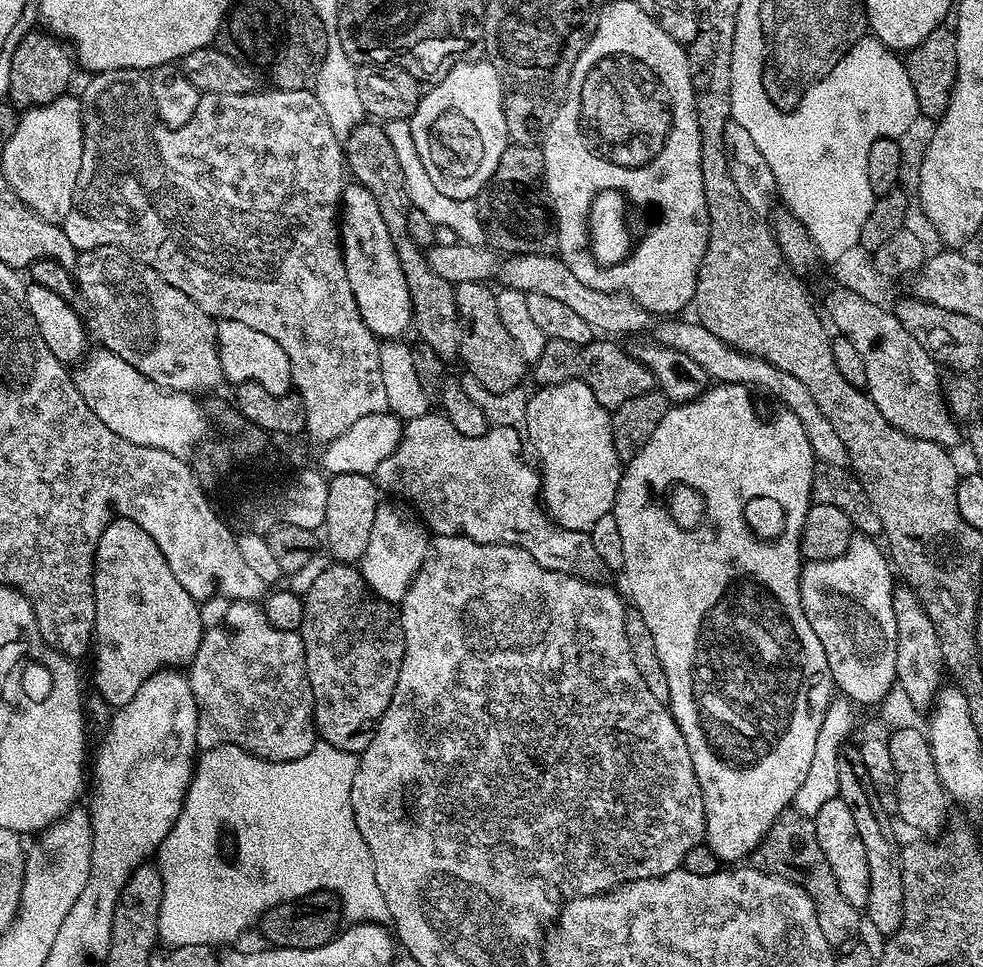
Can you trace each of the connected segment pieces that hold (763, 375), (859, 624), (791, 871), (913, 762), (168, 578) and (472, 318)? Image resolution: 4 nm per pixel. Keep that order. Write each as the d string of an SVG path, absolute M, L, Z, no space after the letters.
M664 318L655 325L655 343L666 346L670 350L678 350L678 354L686 354L686 358L694 358L702 370L706 370L709 381L718 384L742 384L749 389L765 388L772 396L777 396L781 400L783 407L792 412L798 422L802 422L802 430L806 430L806 438L810 438L810 446L817 461L821 464L848 468L848 455L846 446L842 446L842 438L838 438L838 433L834 431L834 425L826 419L826 414L822 414L818 402L810 395L810 390L794 378L794 374L786 374L786 370L778 370L770 362L758 358L754 354L739 352L737 348L731 348L722 338L714 338L706 326L702 326L695 319L680 320L684 318Z
M863 534L853 535L850 546L846 550L846 554L842 554L838 558L830 558L829 560L809 560L801 567L800 570L800 593L802 594L802 610L806 614L806 618L810 622L814 634L818 634L818 642L822 642L822 650L826 650L826 662L830 662L830 674L832 675L832 683L837 689L840 688L845 697L853 705L859 704L876 704L891 688L896 684L896 659L898 658L898 622L894 618L894 598L892 597L892 589L894 587L894 569L890 563L889 557L886 555L885 549L876 545L875 539L869 538Z
M794 806L778 814L778 818L774 818L774 826L766 830L762 842L758 842L753 850L750 864L760 872L785 876L787 880L806 890L806 894L810 894L814 910L818 914L818 926L822 926L822 935L828 939L829 944L847 945L853 939L851 936L859 930L860 920L862 924L861 913L850 906L846 898L842 898L842 890L838 890L838 882L830 870L830 862L826 862L826 854L822 854L822 846L818 846L816 821L813 817L803 816Z
M916 728L895 729L890 738L890 755L894 761L894 774L898 782L898 810L895 815L906 827L913 828L916 834L935 837L948 820L950 797L938 778L927 735Z
M119 518L110 521L96 547L96 569L92 572L92 585L96 595L96 631L94 633L94 656L96 669L92 680L100 687L99 699L105 705L119 706L130 702L138 694L138 686L155 673L171 669L173 666L191 665L194 654L202 642L205 626L198 616L200 604L182 590L178 578L170 571L170 566L158 550L158 542L138 526L133 520Z
M462 282L455 285L456 305L460 319L460 355L464 360L467 375L478 378L486 390L505 392L511 388L519 388L526 380L526 365L522 354L518 354L518 346L510 339L506 326L502 326L502 318L498 318L498 302L496 292L488 289L484 282Z

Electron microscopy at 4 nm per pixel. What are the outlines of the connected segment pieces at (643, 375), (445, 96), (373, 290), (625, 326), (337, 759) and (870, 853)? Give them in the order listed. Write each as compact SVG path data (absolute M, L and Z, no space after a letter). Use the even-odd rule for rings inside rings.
M593 338L589 344L582 345L548 339L546 346L542 350L542 358L538 358L535 364L531 365L531 379L533 376L537 380L535 383L540 386L557 384L567 380L581 380L586 382L586 386L590 386L590 390L594 390L594 398L598 398L598 402L603 408L615 410L618 406L622 406L622 402L630 402L630 398L638 398L656 388L656 379L652 371L639 364L637 360L633 360L625 349L623 352L616 344L619 343L613 342L608 338Z
M488 60L453 65L445 77L435 81L421 95L408 125L412 145L416 148L418 158L422 158L422 166L426 166L426 174L430 174L430 182L434 182L434 186L438 186L442 194L450 194L450 198L470 200L479 196L492 179L494 170L510 143L504 113L504 87L498 70Z
M352 182L345 187L338 209L338 223L346 278L350 278L350 290L354 290L354 302L358 302L358 314L362 314L362 322L366 322L366 326L378 338L403 337L403 332L409 331L412 323L410 286L406 282L406 274L402 274L398 250L394 250L394 242L390 242L390 233L386 231L382 213L378 211L378 202L374 202L374 194L370 194L366 186Z
M509 255L505 260L508 261L505 264L503 261L498 276L499 279L504 279L503 283L507 287L519 292L546 294L549 298L555 298L557 302L563 302L566 306L570 306L570 310L575 310L591 326L593 333L620 338L616 336L624 336L627 332L644 334L648 327L648 331L653 327L653 313L647 312L642 306L638 306L638 302L634 302L634 298L624 296L621 292L590 290L590 286L586 286L583 282L578 282L578 278L574 278L570 266L566 266L566 262L562 262L559 255Z
M323 742L317 743L317 748L309 750L305 756L296 756L293 760L279 760L279 758L273 758L270 760L263 760L260 756L256 756L252 752L246 752L243 748L234 746L233 744L220 744L217 748L205 748L199 753L196 761L196 770L192 773L192 785L188 788L188 793L184 799L184 805L182 806L182 814L178 814L178 822L170 830L170 834L166 839L160 843L158 849L158 867L160 869L160 877L162 878L162 898L160 899L160 913L158 914L158 930L156 931L157 937L167 947L177 948L178 946L202 946L203 944L209 946L217 946L216 944L228 944L224 946L232 946L236 939L247 930L248 927L255 925L259 917L264 915L266 910L270 910L274 906L279 904L285 904L288 900L294 900L299 902L303 896L309 896L315 892L332 892L335 896L339 896L342 901L342 916L345 921L348 922L371 922L373 924L384 924L388 920L388 911L386 910L386 898L382 898L382 890L378 890L378 878L374 874L374 862L372 861L372 855L370 850L366 846L366 842L362 838L362 834L358 834L358 826L354 822L354 810L350 806L350 786L354 782L354 774L358 767L358 756L355 752L343 752L340 749L335 749L334 746L325 744ZM223 828L229 828L232 831L232 840L236 843L236 853L233 854L232 860L224 860L224 856L220 853L220 831Z
M855 746L845 747L838 758L838 790L838 799L846 802L850 815L854 817L858 835L862 838L862 847L866 849L866 862L870 865L870 898L866 920L881 932L881 937L887 938L898 930L902 922L901 845L896 844L896 832L892 829L893 817L882 810L878 794L874 791L874 786L870 786L866 766L862 766L862 754L858 754Z

